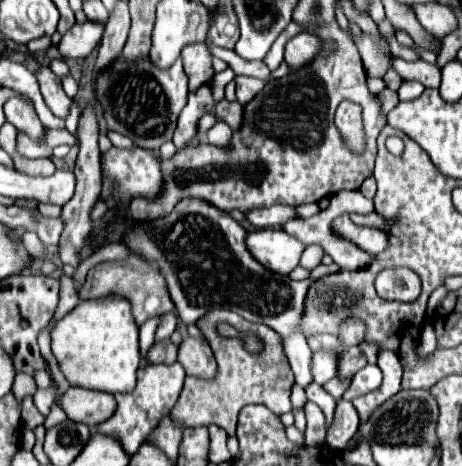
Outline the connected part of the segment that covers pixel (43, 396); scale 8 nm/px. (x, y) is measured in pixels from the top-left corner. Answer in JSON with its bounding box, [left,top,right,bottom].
[33,376,59,414]

